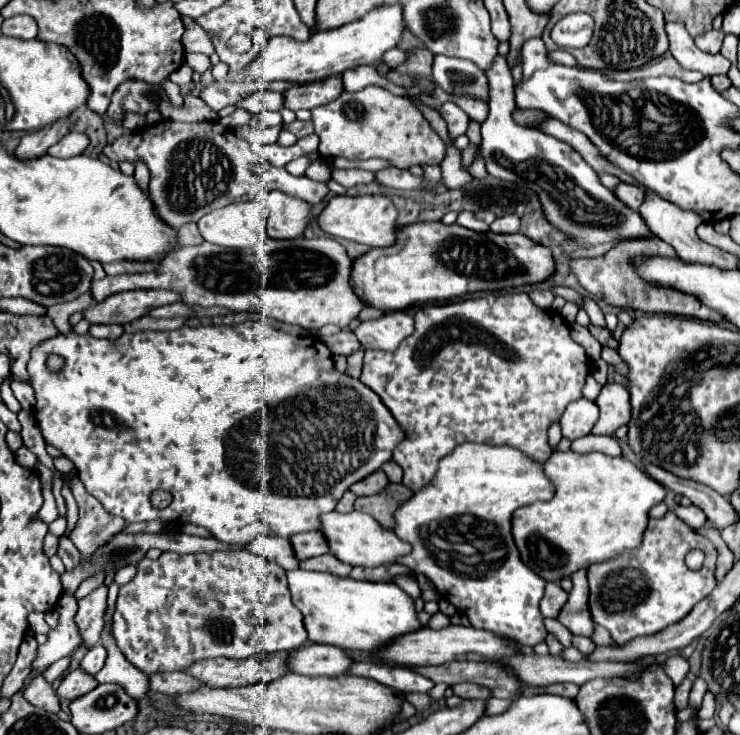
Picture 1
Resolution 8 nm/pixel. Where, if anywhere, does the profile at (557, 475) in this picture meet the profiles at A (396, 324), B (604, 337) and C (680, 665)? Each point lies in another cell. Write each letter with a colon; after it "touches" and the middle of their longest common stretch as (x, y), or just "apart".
A: apart
B: apart
C: apart

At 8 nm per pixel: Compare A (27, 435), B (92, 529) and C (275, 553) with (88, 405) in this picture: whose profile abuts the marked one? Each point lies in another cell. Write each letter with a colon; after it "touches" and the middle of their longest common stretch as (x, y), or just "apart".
A: touches (38, 426)
B: touches (103, 505)
C: touches (267, 534)

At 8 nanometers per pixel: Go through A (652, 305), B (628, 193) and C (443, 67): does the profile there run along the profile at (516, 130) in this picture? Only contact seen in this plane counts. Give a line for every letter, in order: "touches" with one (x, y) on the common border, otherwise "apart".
A: touches (633, 238)
B: touches (623, 202)
C: touches (488, 85)

